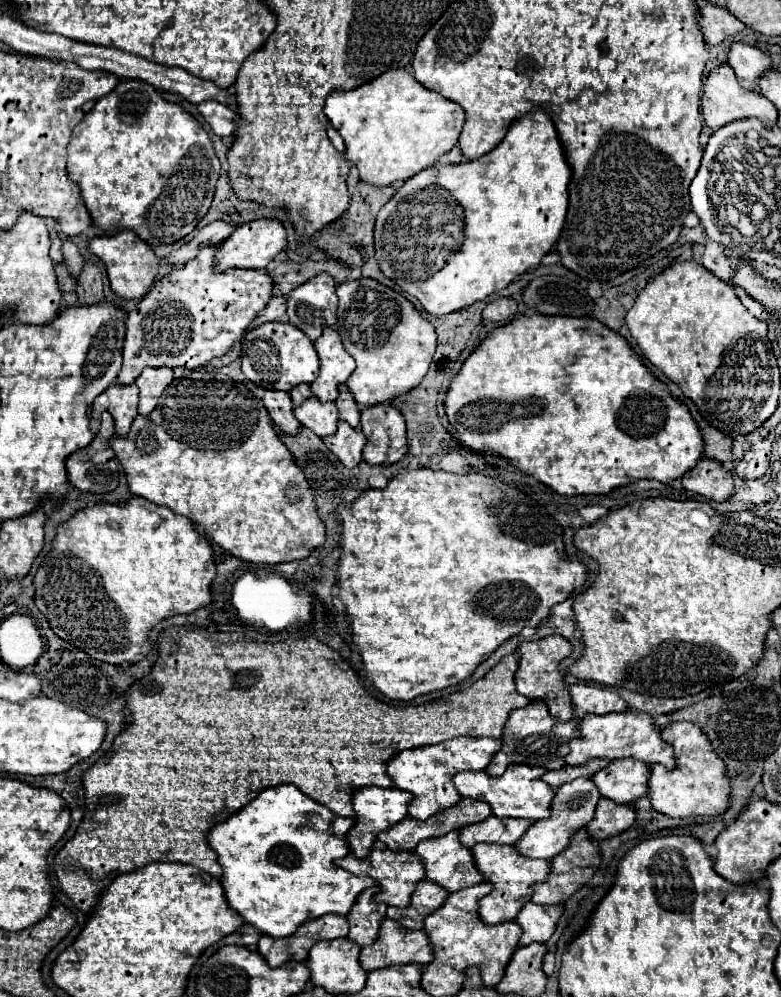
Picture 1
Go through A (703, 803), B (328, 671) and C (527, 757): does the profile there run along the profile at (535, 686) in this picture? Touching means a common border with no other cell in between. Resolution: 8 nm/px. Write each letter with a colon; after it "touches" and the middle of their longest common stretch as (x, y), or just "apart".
A: apart
B: touches (514, 680)
C: touches (549, 713)

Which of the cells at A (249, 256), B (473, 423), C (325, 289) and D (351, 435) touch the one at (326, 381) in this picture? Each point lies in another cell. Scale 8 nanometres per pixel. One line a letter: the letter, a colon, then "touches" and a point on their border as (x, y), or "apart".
A: apart
B: apart
C: touches (321, 332)
D: apart

